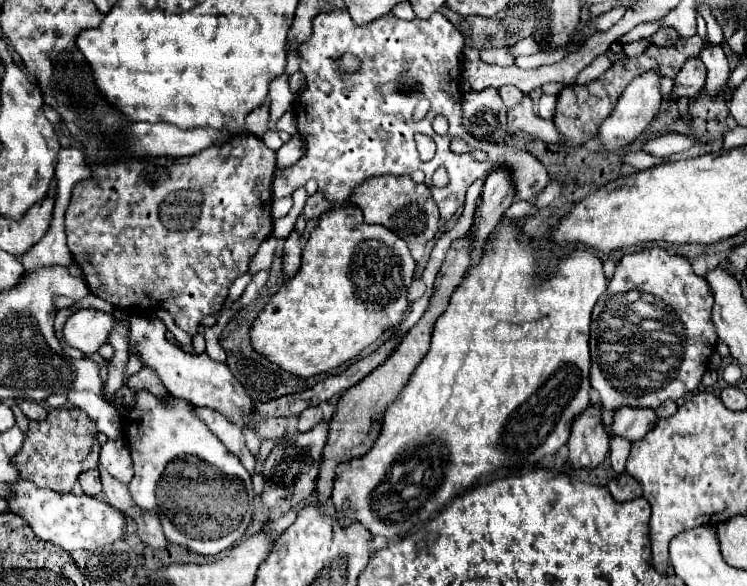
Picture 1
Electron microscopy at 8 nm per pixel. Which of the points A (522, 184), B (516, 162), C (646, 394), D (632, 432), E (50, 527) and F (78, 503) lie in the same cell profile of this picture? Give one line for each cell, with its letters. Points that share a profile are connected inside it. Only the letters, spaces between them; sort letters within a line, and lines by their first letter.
A B
C
D
E F

